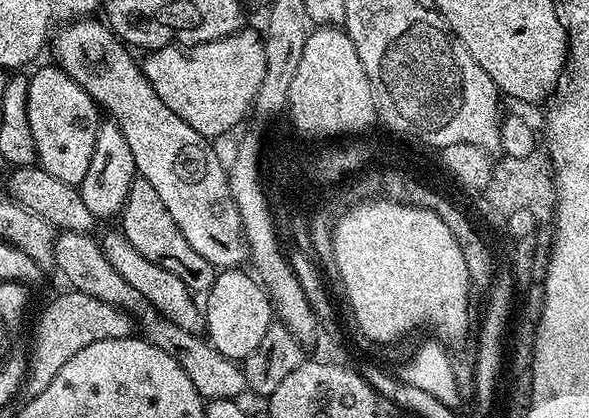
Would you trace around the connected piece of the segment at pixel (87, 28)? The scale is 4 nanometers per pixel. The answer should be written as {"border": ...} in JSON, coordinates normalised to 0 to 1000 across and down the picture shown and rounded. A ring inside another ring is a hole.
{"border":[[[134,45],[104,62],[88,89],[90,144],[139,208],[161,251],[187,268],[182,273],[200,297],[211,333],[217,337],[217,361],[224,361],[233,421],[258,438],[265,467],[272,467],[272,486],[285,495],[285,514],[292,514],[299,543],[306,543],[312,572],[323,584],[323,605],[345,615],[357,634],[370,634],[372,646],[409,636],[419,622],[421,598],[418,569],[411,562],[411,526],[390,467],[390,440],[384,435],[382,392],[374,376],[370,385],[368,371],[357,359],[358,340],[351,330],[326,313],[319,294],[312,294],[297,270],[285,266],[285,256],[278,256],[272,227],[258,218],[243,163],[236,148],[234,156],[228,148],[229,129],[217,122],[216,110],[171,48],[160,48]]]}

